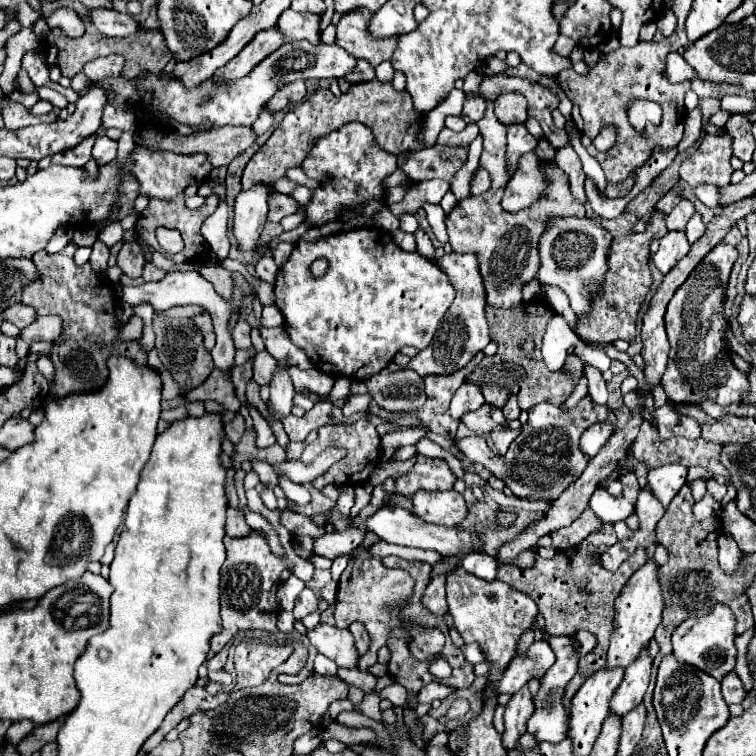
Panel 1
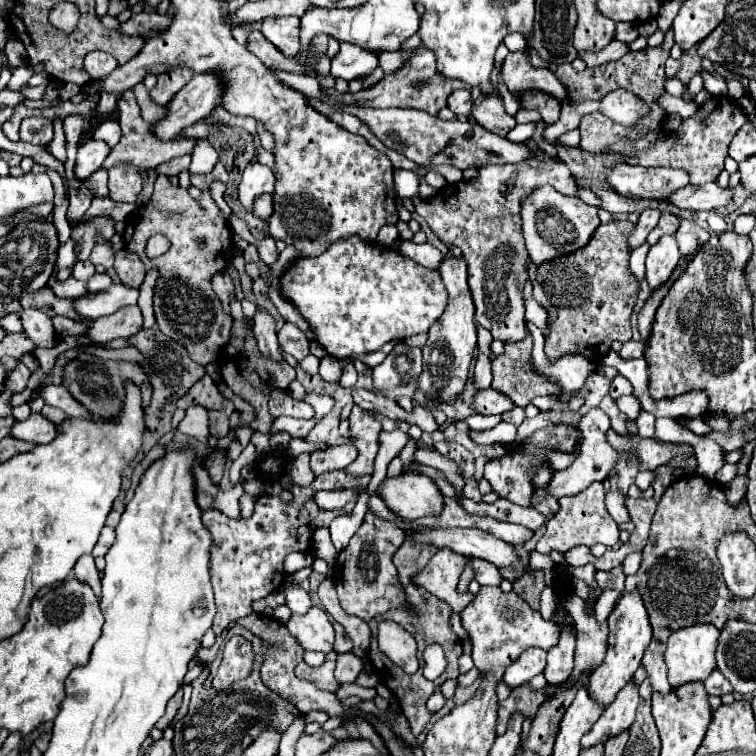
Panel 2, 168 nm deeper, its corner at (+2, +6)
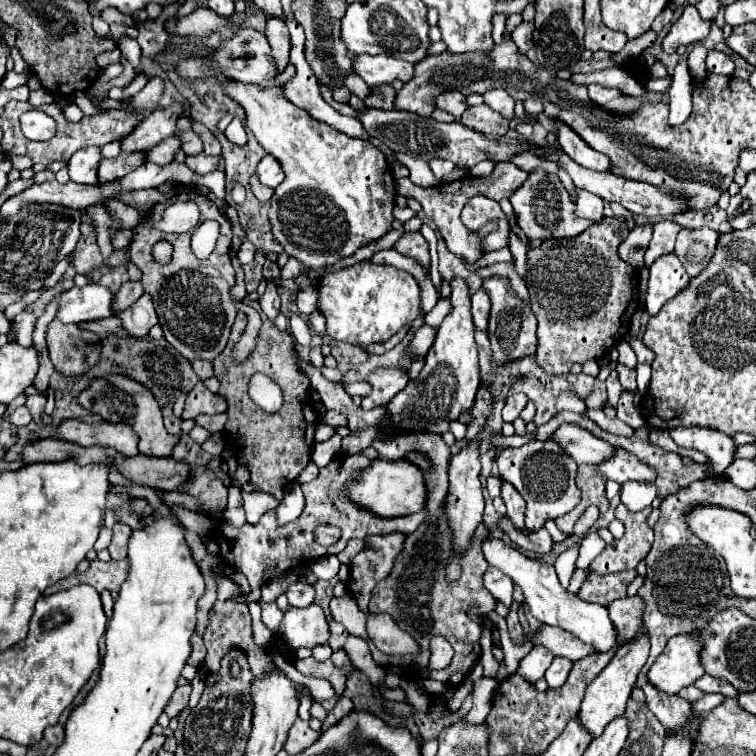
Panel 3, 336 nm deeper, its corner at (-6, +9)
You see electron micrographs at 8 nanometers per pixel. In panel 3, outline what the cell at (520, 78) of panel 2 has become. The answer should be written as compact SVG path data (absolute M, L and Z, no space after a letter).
M522 23L514 29L512 33L512 41L516 43L520 55L526 55L528 49L532 47L532 31L534 31L534 25L532 23Z

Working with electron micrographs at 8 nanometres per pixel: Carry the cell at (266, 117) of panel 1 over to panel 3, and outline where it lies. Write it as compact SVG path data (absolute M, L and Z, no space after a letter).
M172 135L172 137L168 137L166 141L162 141L158 147L154 147L154 149L148 151L148 153L150 153L150 155L148 155L148 161L156 163L156 165L166 165L168 161L174 161L174 155L176 155L180 149L182 149L180 137Z

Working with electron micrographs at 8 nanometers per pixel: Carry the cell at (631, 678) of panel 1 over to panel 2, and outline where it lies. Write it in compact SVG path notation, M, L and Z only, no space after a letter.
M630 682L628 686L624 686L624 690L620 690L620 694L608 706L608 710L604 710L604 714L592 726L592 730L580 740L582 750L606 742L608 738L628 730L630 724L634 722L636 708L638 708L638 688Z

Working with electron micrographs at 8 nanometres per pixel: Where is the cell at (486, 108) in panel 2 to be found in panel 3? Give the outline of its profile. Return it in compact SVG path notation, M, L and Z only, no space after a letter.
M476 105L476 107L468 107L468 111L460 117L460 121L466 125L466 127L472 127L472 129L478 129L478 131L484 131L488 139L494 139L494 137L502 137L508 133L508 125L510 121L504 119L500 113L492 111L488 105Z

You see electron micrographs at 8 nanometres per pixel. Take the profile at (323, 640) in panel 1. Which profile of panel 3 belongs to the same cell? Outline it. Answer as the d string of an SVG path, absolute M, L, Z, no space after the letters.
M316 603L304 609L290 607L284 613L278 635L294 649L314 649L316 645L328 643L328 621L322 607Z

